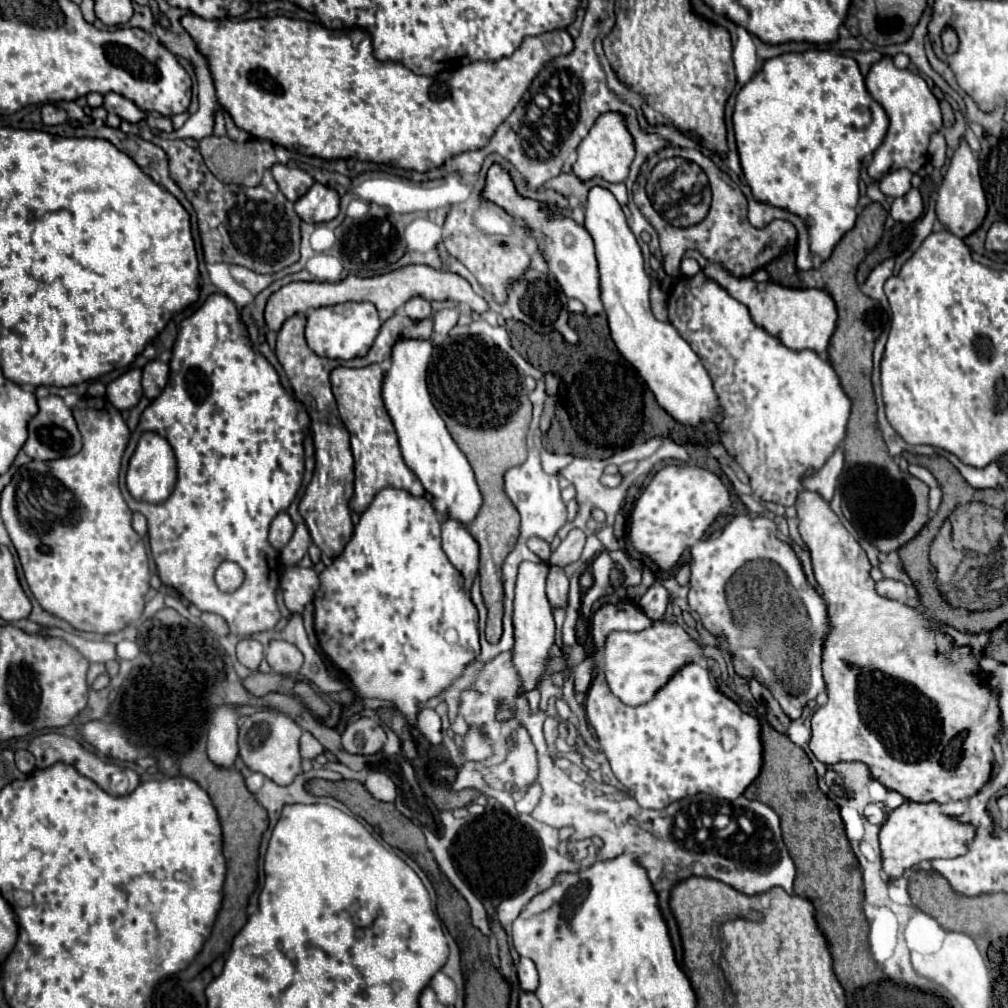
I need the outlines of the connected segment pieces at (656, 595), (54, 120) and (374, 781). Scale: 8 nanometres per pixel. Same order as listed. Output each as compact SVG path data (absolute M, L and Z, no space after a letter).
M656 582L652 584L646 594L640 598L638 606L644 610L644 614L650 618L650 620L660 620L664 618L664 610L666 610L666 604L668 604L668 590Z
M44 104L42 106L42 122L44 124L48 124L48 126L62 124L62 122L66 122L66 118L68 118L68 114L62 108L58 108L54 104Z
M370 772L364 786L376 800L394 802L396 798L396 786L384 772Z

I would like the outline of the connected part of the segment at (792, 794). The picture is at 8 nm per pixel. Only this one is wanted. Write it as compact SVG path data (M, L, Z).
M766 720L762 722L762 742L764 742L764 768L762 774L756 778L756 782L746 790L744 796L760 800L768 804L782 820L784 830L784 842L786 848L796 864L796 880L794 880L794 892L802 898L808 898L816 908L816 920L820 930L824 932L830 952L834 956L834 972L842 986L862 986L862 982L874 982L874 978L884 978L882 970L878 970L870 946L868 946L868 920L862 914L862 870L858 864L858 858L854 856L850 842L846 838L844 822L840 818L840 808L834 800L826 798L822 790L818 790L818 778L816 770L808 758L808 754L796 746L786 734L778 734Z

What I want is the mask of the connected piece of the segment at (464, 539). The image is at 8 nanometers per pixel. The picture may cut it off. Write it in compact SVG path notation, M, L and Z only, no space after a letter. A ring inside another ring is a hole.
M446 518L442 520L442 548L448 560L466 576L466 590L470 590L478 570L478 542L462 522Z

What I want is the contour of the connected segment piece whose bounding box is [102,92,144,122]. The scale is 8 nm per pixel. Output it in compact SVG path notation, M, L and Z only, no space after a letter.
M114 92L104 94L104 104L102 106L106 108L106 112L112 112L112 114L120 116L122 120L128 120L128 122L138 122L140 118L144 118L144 112L140 112L134 102L126 100L124 96L114 94Z

